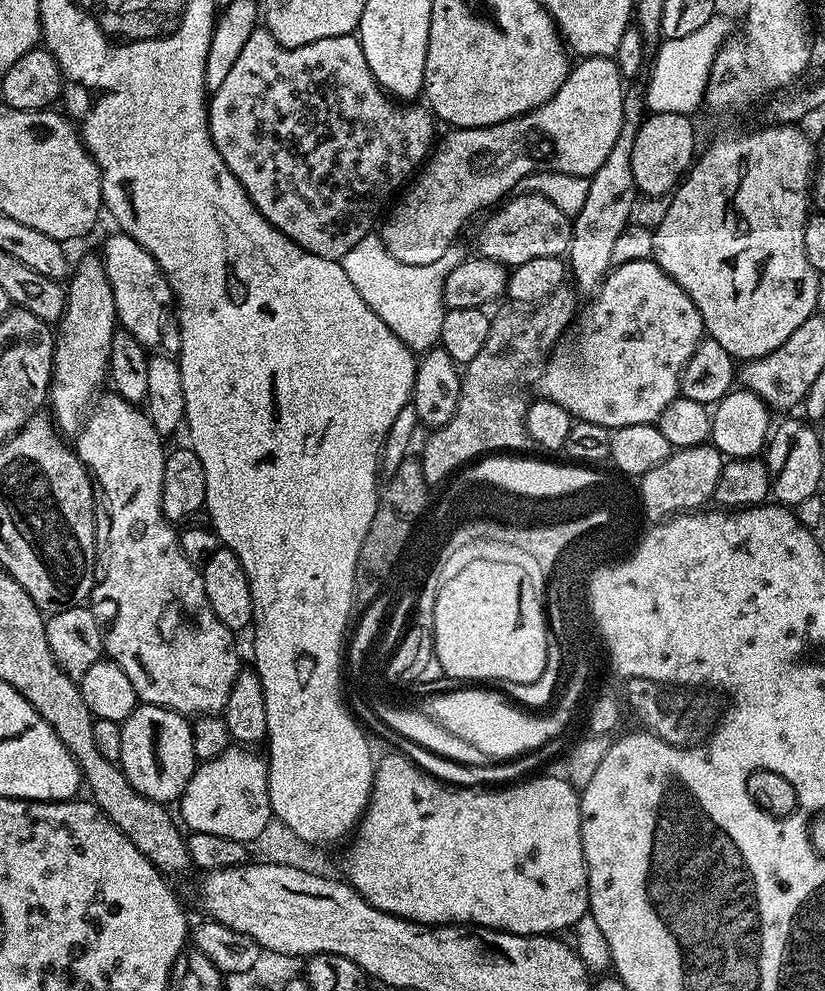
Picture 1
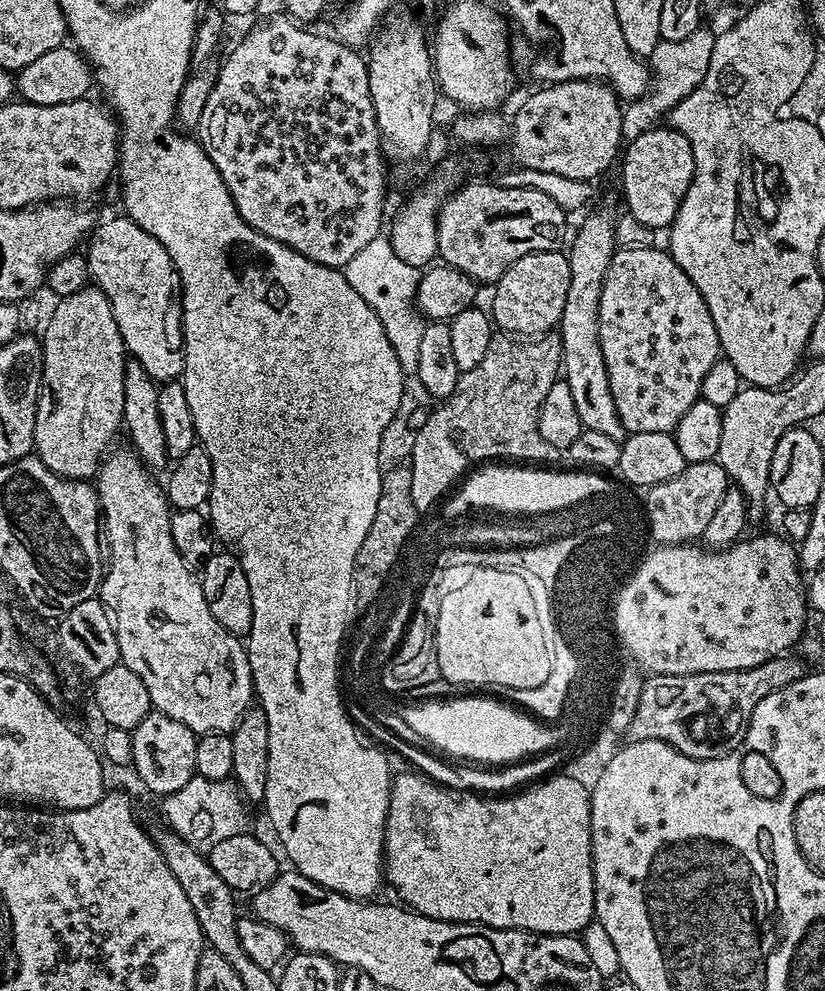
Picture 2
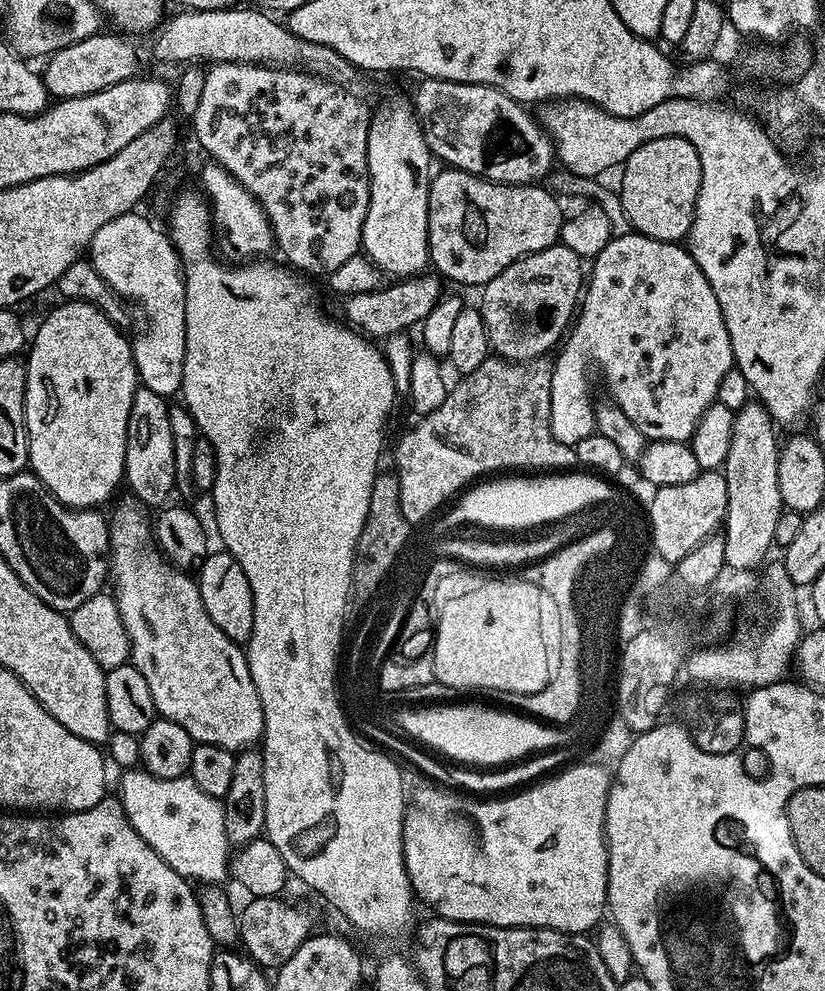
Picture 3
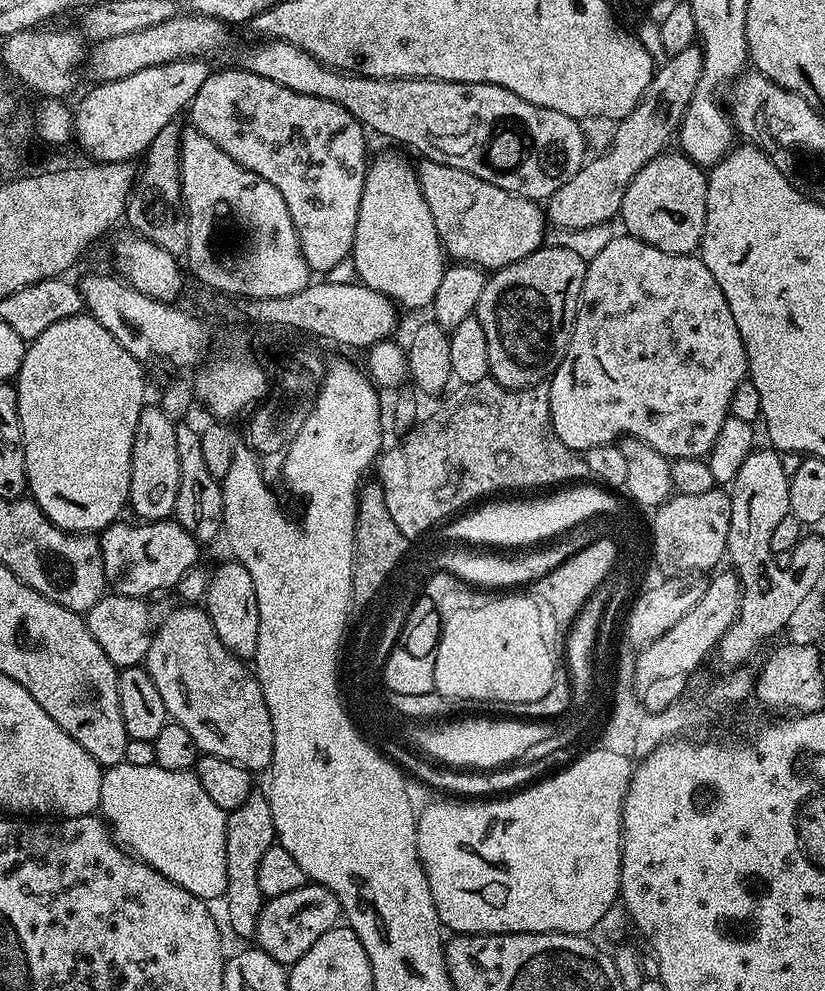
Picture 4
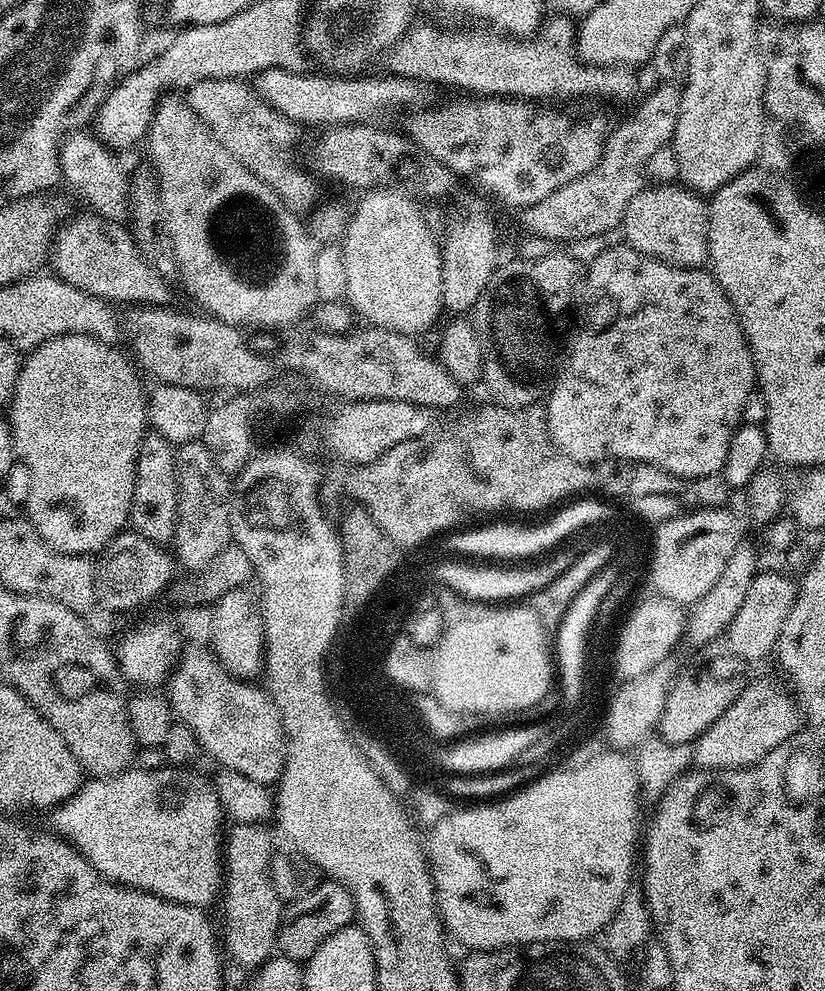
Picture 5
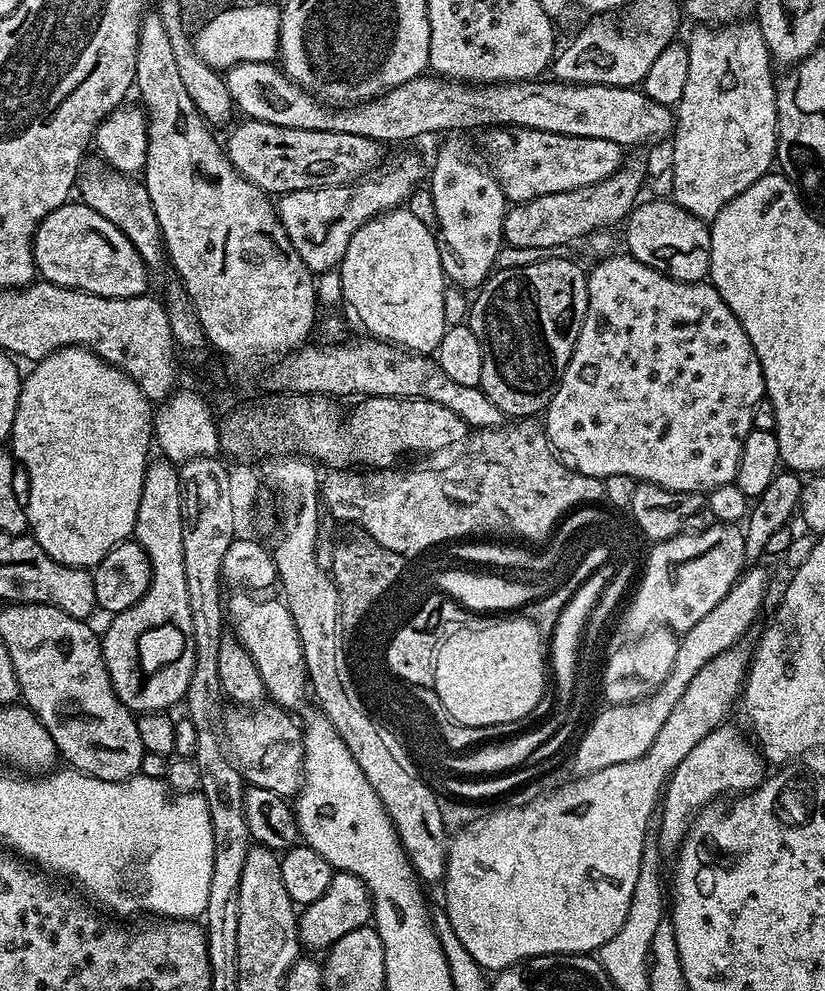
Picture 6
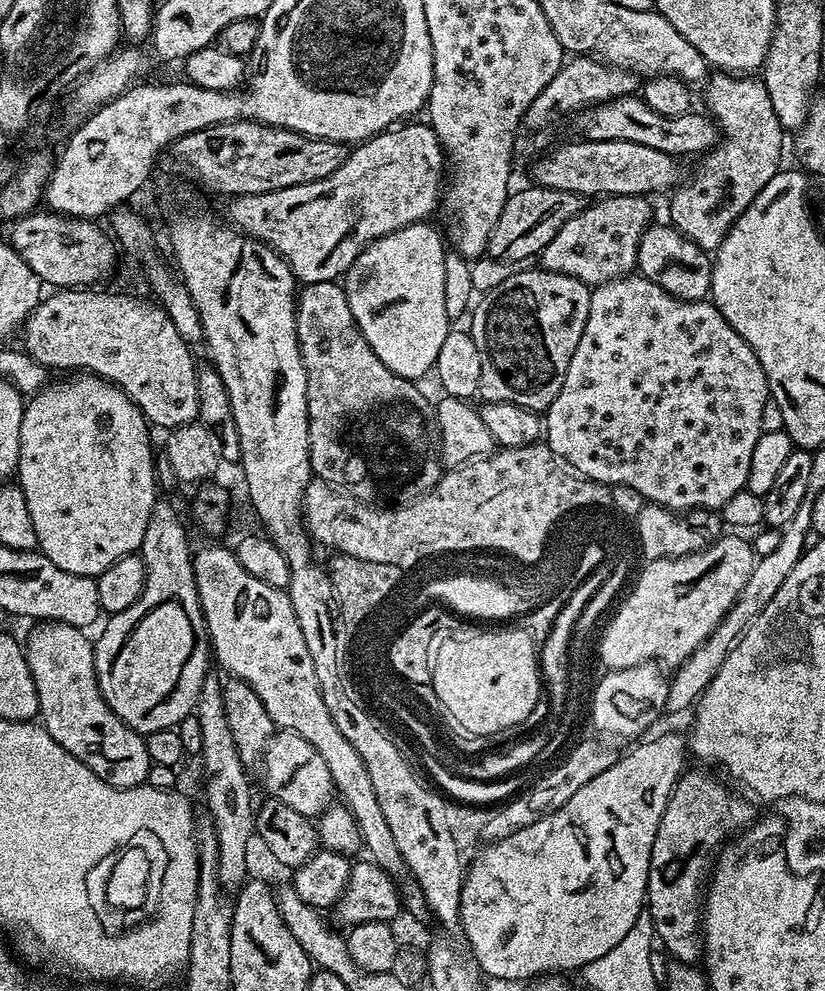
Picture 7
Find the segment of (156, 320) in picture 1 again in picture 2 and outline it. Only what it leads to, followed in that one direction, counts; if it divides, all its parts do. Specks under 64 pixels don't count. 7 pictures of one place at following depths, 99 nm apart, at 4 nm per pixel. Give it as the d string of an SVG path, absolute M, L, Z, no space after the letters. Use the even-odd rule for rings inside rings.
M127 216L101 221L89 242L86 251L89 275L111 304L125 351L142 363L152 380L167 383L179 379L185 368L183 293L166 248Z

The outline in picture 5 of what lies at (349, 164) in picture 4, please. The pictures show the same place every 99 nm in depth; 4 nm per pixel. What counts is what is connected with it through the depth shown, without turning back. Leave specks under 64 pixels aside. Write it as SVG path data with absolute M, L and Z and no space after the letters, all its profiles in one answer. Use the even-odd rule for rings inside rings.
M243 79L203 80L187 89L186 100L194 114L202 118L210 134L214 134L214 138L218 138L218 142L222 142L222 146L226 146L226 150L242 162L242 166L265 180L289 208L300 214L315 209L321 199L316 189L317 177L311 171L303 172L296 165L296 156L292 153L300 140L301 125L271 108L258 95L255 87L248 85L247 88L244 84L247 83Z

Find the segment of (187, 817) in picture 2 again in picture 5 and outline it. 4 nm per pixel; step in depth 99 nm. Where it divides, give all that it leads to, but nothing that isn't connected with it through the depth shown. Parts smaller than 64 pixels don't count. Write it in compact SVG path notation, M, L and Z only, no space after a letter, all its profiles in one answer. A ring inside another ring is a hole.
M165 766L158 770L146 770L145 768L133 767L131 770L120 772L116 776L107 776L104 779L88 778L81 784L70 800L51 809L51 831L70 838L72 844L87 858L91 864L103 874L107 880L115 884L125 884L127 888L140 888L143 892L153 892L167 900L173 900L179 904L194 904L208 906L222 888L222 828L220 832L220 820L222 821L222 809L220 800L217 798L213 785L208 784L200 776L191 776L191 771L177 770L172 766Z

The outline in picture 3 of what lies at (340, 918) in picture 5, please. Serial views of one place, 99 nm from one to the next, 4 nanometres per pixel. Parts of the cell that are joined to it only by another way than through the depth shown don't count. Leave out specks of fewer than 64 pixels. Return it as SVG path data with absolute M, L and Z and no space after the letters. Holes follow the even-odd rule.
M258 896L247 901L249 904L245 906L244 913L241 911L238 916L240 925L239 943L244 944L243 951L256 962L268 970L279 970L288 959L294 954L294 950L298 950L298 946L302 946L302 942L306 942L308 937L313 935L312 916L300 904L287 904L284 898L280 896Z

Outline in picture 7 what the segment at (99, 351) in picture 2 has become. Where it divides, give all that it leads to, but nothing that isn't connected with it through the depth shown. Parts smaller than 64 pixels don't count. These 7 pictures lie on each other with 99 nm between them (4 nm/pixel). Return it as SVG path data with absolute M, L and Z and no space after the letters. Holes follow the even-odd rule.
M72 374L69 380L49 383L40 389L24 405L22 414L22 450L20 451L20 466L18 469L18 483L22 494L26 494L26 506L30 510L30 519L34 522L34 534L38 534L37 549L43 552L54 566L66 570L70 574L79 576L98 577L118 558L139 553L142 537L146 535L146 522L150 522L150 514L158 502L158 481L156 478L156 460L152 456L152 440L148 437L150 425L140 413L140 407L128 397L116 384L103 380L101 376L91 374Z

